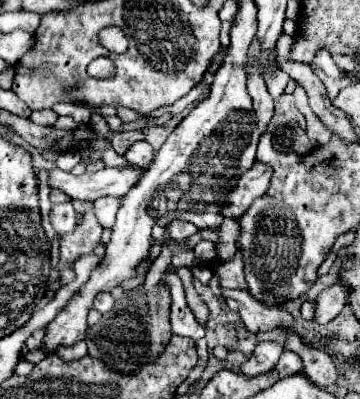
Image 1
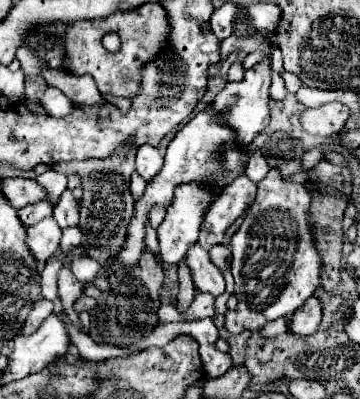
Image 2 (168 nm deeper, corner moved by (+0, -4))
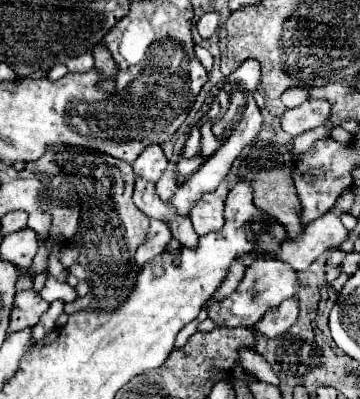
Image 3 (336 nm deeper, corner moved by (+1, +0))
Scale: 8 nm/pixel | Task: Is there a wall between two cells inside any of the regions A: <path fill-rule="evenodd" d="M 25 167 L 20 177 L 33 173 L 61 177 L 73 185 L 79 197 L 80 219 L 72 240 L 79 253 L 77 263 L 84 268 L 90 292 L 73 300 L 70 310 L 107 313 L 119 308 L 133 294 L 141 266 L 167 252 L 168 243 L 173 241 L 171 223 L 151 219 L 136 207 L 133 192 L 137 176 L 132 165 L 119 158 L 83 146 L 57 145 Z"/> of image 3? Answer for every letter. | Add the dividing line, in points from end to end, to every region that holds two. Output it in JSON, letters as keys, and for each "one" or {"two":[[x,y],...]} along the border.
{"A":{"two":[[151,219],[148,222],[145,241],[134,255],[135,262],[140,267]]}}

